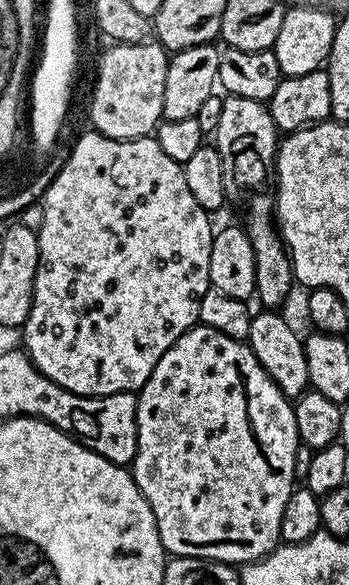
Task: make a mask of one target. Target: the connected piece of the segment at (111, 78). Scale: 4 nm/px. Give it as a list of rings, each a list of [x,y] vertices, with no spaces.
[[[159,43],[111,45],[112,49],[100,60],[100,69],[96,72],[96,89],[92,92],[92,124],[95,131],[116,140],[132,140],[151,137],[161,123],[162,94],[166,90],[166,70],[169,53]]]

